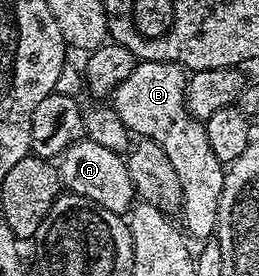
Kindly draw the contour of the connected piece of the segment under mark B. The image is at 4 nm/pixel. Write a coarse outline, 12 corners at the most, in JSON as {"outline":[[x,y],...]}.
{"outline":[[142,60],[113,89],[130,133],[167,154],[184,231],[217,231],[226,169],[180,64]]}

